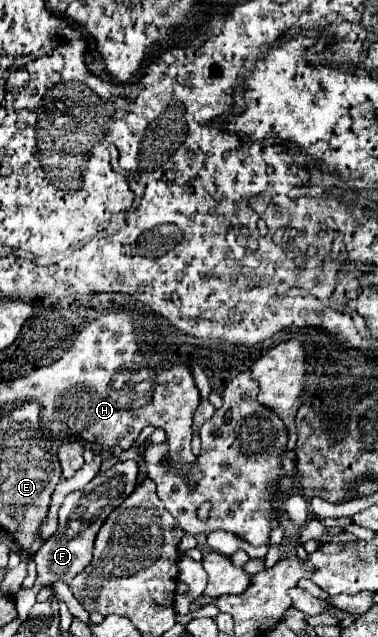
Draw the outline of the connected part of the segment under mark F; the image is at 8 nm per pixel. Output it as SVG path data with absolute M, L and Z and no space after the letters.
M125 460L117 462L111 470L107 470L101 476L95 476L83 490L71 492L63 506L59 508L59 528L57 532L43 542L43 546L37 550L33 556L37 564L37 584L53 584L55 580L63 580L69 584L75 574L79 574L89 562L91 562L91 552L93 552L93 540L107 520L107 516L135 490L135 480L137 480L137 462L135 460Z

